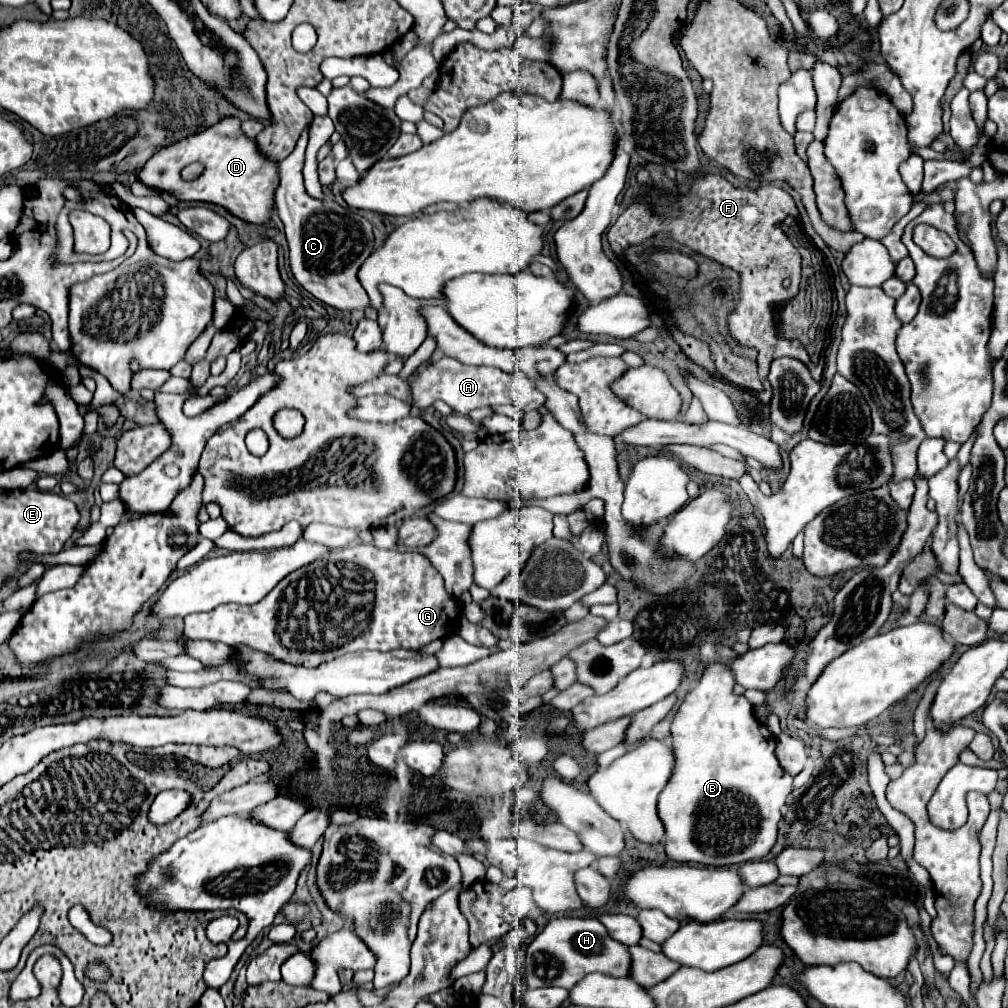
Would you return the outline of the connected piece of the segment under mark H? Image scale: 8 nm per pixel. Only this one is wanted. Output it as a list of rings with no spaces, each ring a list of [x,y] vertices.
[[[552,918],[546,928],[528,944],[524,956],[524,982],[528,988],[560,986],[570,990],[590,972],[630,976],[628,946],[622,946],[610,938],[608,930],[596,918]]]

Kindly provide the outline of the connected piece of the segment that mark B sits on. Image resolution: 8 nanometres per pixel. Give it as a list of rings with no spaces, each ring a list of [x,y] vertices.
[[[724,662],[706,664],[702,678],[698,680],[696,688],[680,704],[678,712],[674,714],[672,726],[670,726],[670,730],[672,730],[672,750],[674,750],[674,774],[670,776],[670,782],[664,786],[664,790],[658,798],[658,814],[660,814],[660,820],[664,822],[664,828],[666,828],[664,850],[666,850],[668,858],[672,858],[676,862],[692,862],[692,864],[704,864],[704,866],[734,866],[734,864],[744,864],[748,860],[764,858],[776,842],[778,822],[782,820],[780,806],[784,806],[788,794],[792,792],[792,776],[786,770],[780,768],[780,764],[774,756],[774,748],[776,748],[774,734],[770,734],[768,728],[754,718],[752,704],[746,700],[746,696],[736,696],[734,686],[736,686],[734,672],[730,670],[728,664],[724,664]]]

